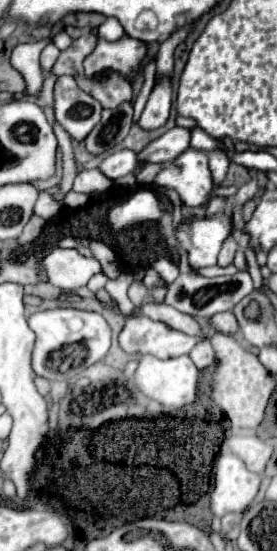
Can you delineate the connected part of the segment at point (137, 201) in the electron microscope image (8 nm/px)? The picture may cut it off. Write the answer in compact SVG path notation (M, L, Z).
M137 189L123 203L113 205L107 211L107 225L111 231L129 231L143 223L159 223L165 217L165 209L159 201L159 195L151 189Z

